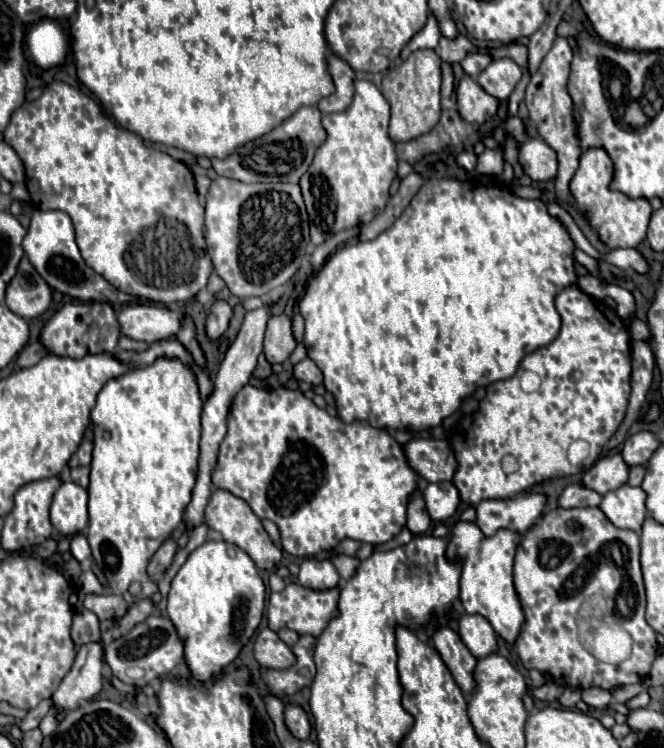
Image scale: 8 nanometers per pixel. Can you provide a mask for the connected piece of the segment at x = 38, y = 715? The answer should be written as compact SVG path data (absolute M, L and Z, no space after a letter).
M46 698L46 700L42 700L36 708L28 710L26 718L20 722L20 730L22 730L22 732L28 732L28 730L36 728L36 726L40 724L40 720L46 716L46 712L50 710L50 706L52 706L52 698Z

